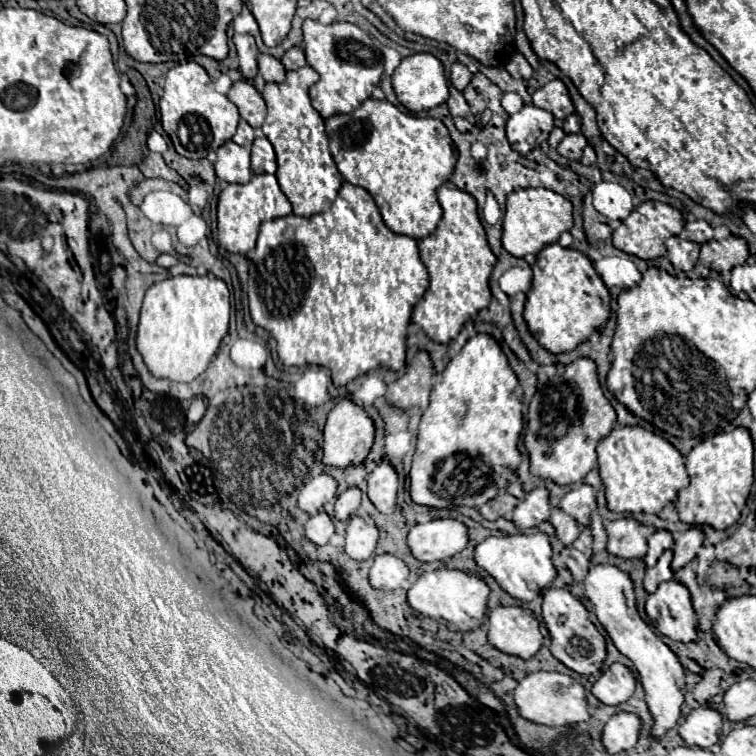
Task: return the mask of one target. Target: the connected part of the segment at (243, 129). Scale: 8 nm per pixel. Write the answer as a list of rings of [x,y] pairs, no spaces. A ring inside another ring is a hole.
[[[239,120],[237,132],[235,132],[235,136],[233,136],[233,142],[239,144],[239,146],[243,146],[243,148],[251,148],[253,140],[255,140],[255,130],[253,130],[247,122]]]

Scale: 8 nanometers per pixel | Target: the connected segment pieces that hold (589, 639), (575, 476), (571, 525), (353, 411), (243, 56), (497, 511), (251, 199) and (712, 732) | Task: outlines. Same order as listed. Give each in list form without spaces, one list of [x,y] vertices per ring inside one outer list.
[[[563,588],[545,590],[545,594],[543,594],[543,620],[545,620],[545,626],[551,634],[551,654],[577,674],[597,676],[603,662],[605,662],[605,656],[607,656],[605,638],[595,628],[595,624],[589,620],[589,612],[581,604],[581,600]]]
[[[577,358],[565,366],[565,372],[559,376],[555,386],[549,386],[549,390],[539,386],[529,404],[523,444],[529,452],[531,474],[559,486],[581,482],[597,462],[595,448],[599,440],[605,438],[613,426],[615,410],[603,396],[595,362],[591,358]]]
[[[553,508],[553,510],[551,510],[549,522],[553,524],[553,528],[555,528],[555,532],[557,532],[557,538],[559,538],[563,544],[575,542],[575,538],[577,538],[579,532],[581,532],[579,524],[577,524],[569,514],[565,514],[565,512],[559,510],[559,508]]]
[[[343,398],[329,412],[325,428],[323,428],[323,464],[333,468],[347,468],[361,464],[373,446],[373,420],[367,416],[363,408],[353,404],[349,398]]]
[[[235,34],[235,46],[239,54],[239,72],[251,80],[257,76],[257,46],[253,36],[249,34]]]
[[[501,490],[491,502],[479,506],[479,514],[487,520],[497,520],[497,518],[511,518],[513,508],[517,506],[517,498],[513,498],[511,494],[507,494],[505,490]]]
[[[255,174],[247,184],[229,184],[227,188],[223,188],[217,202],[219,246],[223,246],[227,252],[247,254],[255,248],[261,222],[287,214],[291,214],[291,204],[281,192],[277,178],[273,174]]]
[[[697,708],[677,726],[687,746],[711,748],[721,736],[721,714],[713,708]]]

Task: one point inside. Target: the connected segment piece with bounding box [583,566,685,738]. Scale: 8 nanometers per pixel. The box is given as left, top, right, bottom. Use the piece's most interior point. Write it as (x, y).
(610, 590)

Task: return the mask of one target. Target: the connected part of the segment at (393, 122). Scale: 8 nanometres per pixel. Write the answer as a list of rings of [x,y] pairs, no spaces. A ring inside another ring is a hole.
[[[369,98],[369,100],[365,100],[357,110],[349,112],[349,114],[337,114],[337,116],[327,118],[327,120],[325,120],[325,130],[327,130],[327,136],[329,136],[329,150],[331,150],[333,158],[335,158],[335,164],[337,164],[337,168],[339,168],[343,180],[349,182],[349,184],[355,184],[355,186],[365,188],[365,190],[373,196],[373,200],[375,200],[375,204],[377,204],[377,208],[379,208],[379,212],[381,212],[381,216],[383,216],[383,222],[385,222],[385,226],[387,226],[391,232],[395,232],[395,234],[405,234],[405,236],[411,236],[411,238],[415,238],[415,240],[421,240],[421,238],[425,238],[425,236],[429,236],[429,234],[435,232],[435,228],[437,228],[437,224],[439,224],[439,220],[441,220],[441,206],[439,206],[439,202],[437,202],[437,188],[439,188],[441,184],[449,182],[449,178],[451,178],[453,172],[455,172],[455,162],[457,162],[455,144],[453,144],[453,140],[451,140],[451,136],[449,136],[449,132],[447,132],[447,128],[445,128],[443,122],[439,122],[439,120],[435,120],[435,118],[419,118],[419,116],[403,114],[399,108],[395,108],[395,106],[393,106],[391,102],[387,102],[387,100],[373,100],[373,98]]]

